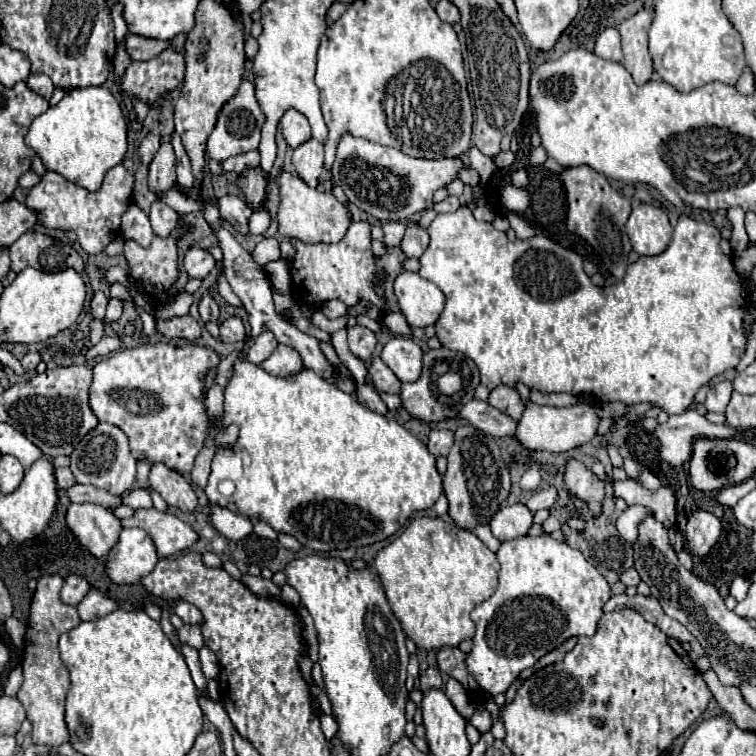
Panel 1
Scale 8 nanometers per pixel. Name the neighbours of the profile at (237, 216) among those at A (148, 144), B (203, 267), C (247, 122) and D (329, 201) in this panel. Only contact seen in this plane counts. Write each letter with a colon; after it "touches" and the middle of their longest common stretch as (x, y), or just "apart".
A: apart
B: apart
C: apart
D: apart

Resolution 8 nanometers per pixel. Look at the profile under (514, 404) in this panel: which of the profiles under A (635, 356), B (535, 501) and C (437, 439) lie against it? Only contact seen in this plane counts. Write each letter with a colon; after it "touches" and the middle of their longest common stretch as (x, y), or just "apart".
A: touches (505, 386)
B: apart
C: apart

